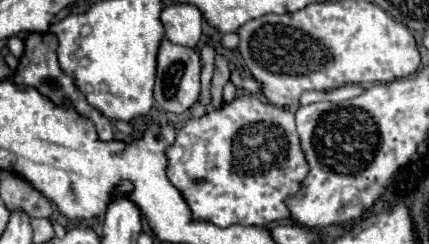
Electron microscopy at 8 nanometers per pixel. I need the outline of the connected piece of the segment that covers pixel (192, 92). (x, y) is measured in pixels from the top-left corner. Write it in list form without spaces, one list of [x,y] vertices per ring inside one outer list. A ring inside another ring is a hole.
[[[169,40],[161,42],[159,54],[157,54],[157,80],[155,80],[155,104],[163,112],[175,112],[181,114],[189,110],[197,100],[201,92],[201,58],[199,52],[187,46],[171,44]]]

